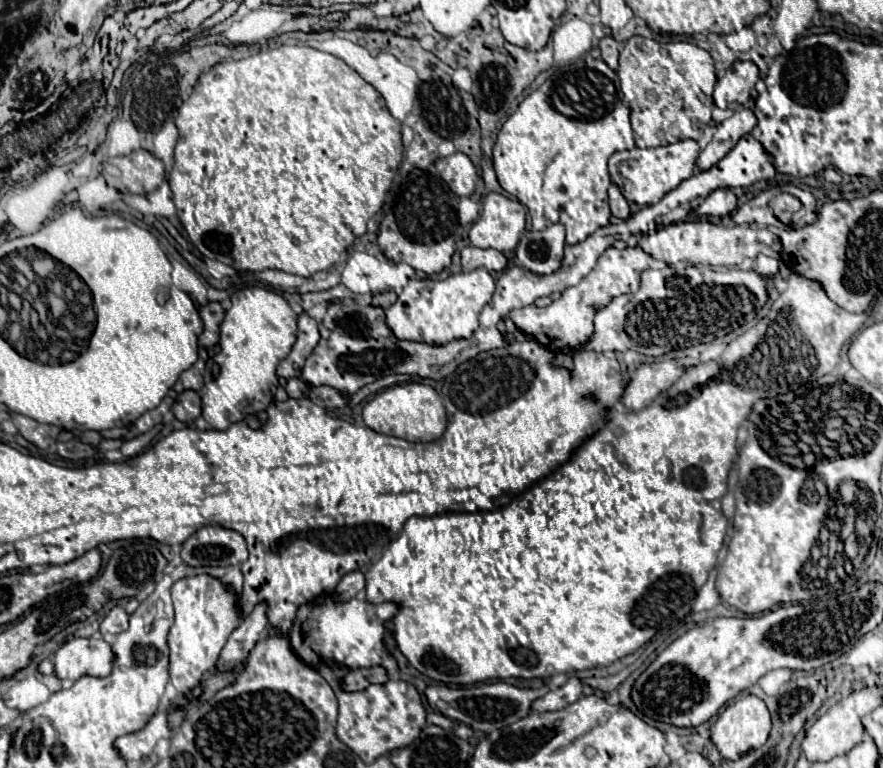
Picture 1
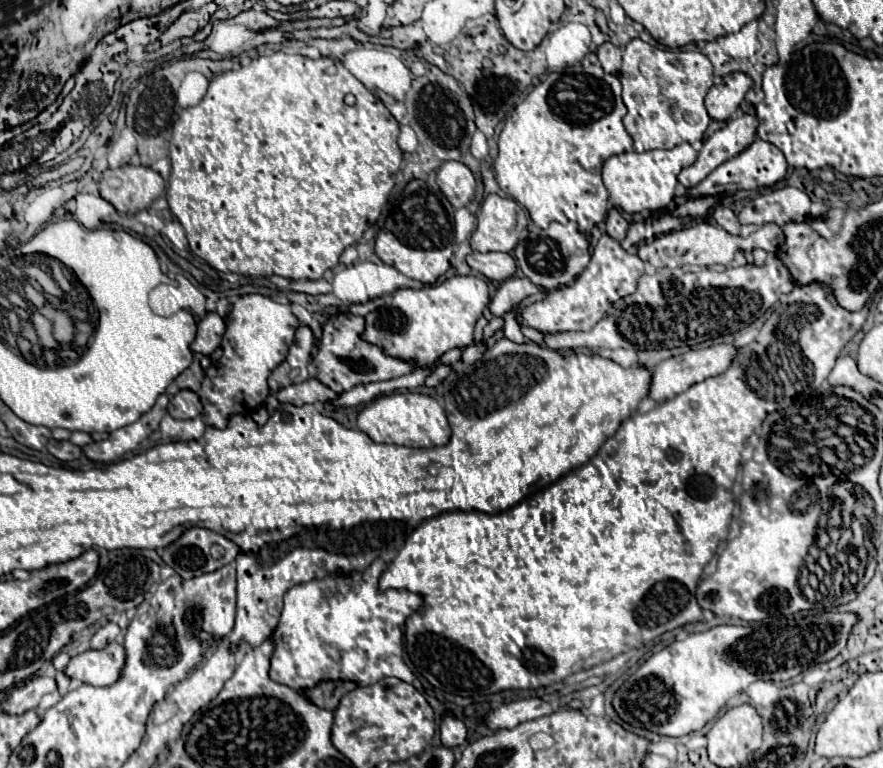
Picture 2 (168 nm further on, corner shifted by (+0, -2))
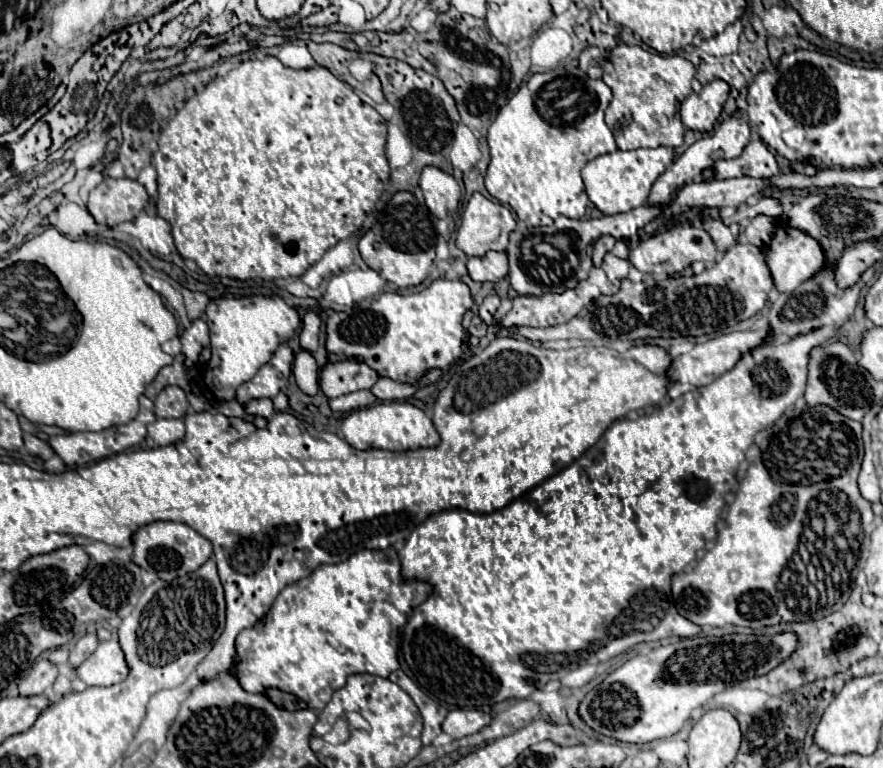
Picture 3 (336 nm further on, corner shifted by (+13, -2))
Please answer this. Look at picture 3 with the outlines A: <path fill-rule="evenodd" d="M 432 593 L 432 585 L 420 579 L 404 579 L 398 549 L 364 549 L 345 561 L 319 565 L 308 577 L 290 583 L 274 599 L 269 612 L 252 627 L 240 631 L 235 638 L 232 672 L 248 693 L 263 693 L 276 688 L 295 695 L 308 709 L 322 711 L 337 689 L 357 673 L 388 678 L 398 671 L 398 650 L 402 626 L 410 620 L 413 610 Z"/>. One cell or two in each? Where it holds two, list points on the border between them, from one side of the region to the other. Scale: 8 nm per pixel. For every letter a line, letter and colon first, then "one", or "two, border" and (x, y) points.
A: one

